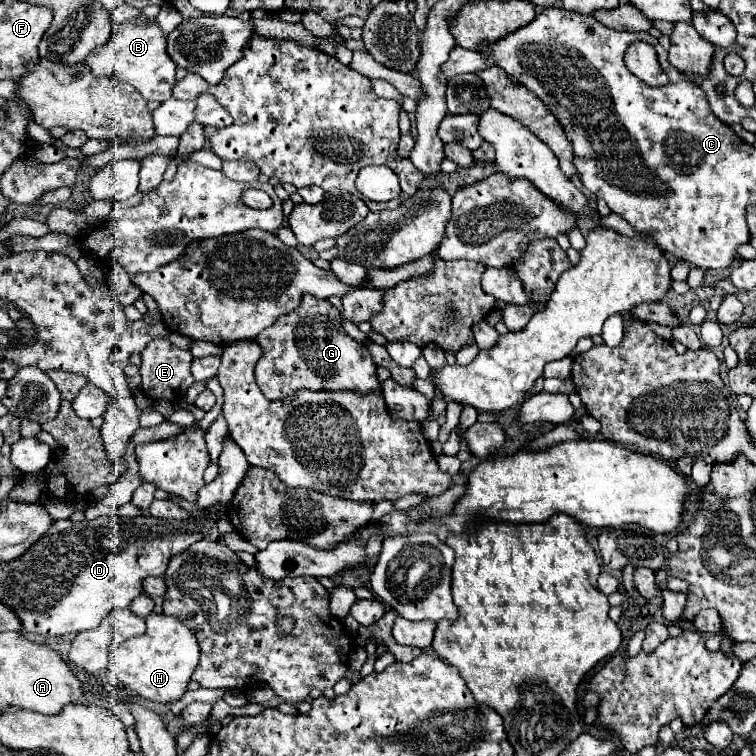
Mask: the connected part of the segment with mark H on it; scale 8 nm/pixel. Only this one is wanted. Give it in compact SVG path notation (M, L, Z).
M152 612L146 616L146 632L134 636L110 650L108 678L116 684L126 686L144 700L156 704L172 704L186 694L190 676L198 664L200 648L194 632L178 618Z

